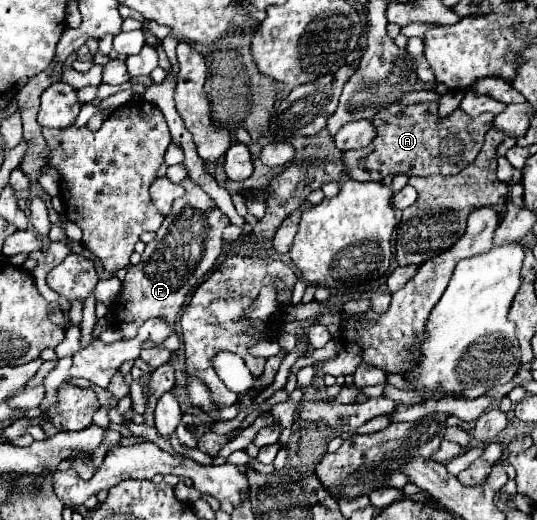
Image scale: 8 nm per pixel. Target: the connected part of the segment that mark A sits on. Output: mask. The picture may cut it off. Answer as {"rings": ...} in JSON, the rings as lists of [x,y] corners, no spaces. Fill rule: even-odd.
{"rings":[[[435,102],[423,104],[391,104],[375,114],[373,124],[377,126],[377,138],[359,150],[349,150],[343,154],[345,166],[353,180],[383,180],[387,174],[407,174],[407,176],[433,176],[433,174],[459,174],[469,166],[481,146],[483,136],[493,126],[493,114],[481,114],[477,118],[465,116],[457,108],[449,118],[441,118]],[[381,174],[381,178],[379,178]]]}

